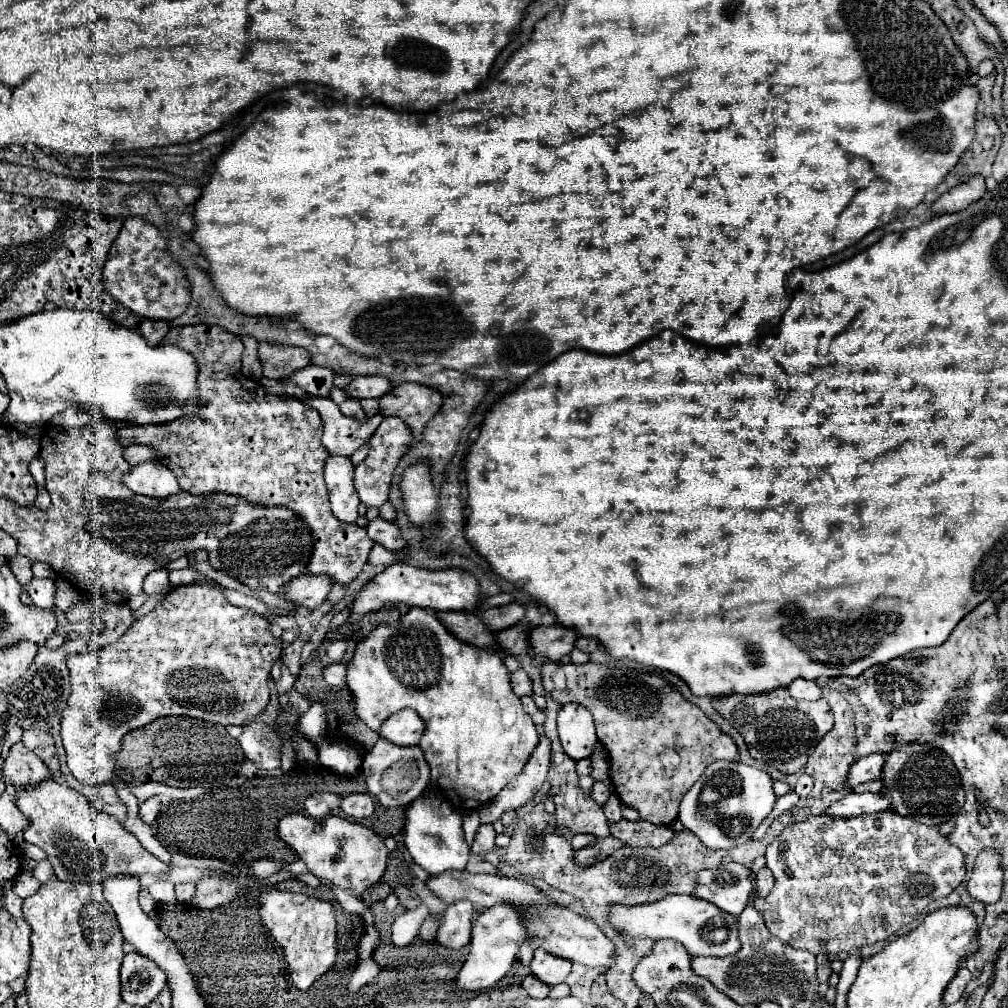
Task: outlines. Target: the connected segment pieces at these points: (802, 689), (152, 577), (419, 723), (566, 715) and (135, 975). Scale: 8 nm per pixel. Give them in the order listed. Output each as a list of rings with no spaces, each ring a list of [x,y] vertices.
[[[797,678],[793,680],[787,690],[791,692],[791,696],[795,700],[819,700],[821,698],[821,688],[811,682],[811,680],[803,680],[803,678]]]
[[[161,568],[161,570],[155,570],[155,572],[151,572],[147,578],[145,578],[145,585],[143,585],[143,592],[146,594],[155,594],[155,592],[159,592],[163,586],[165,586],[165,582],[169,582],[169,572],[165,570],[165,568]]]
[[[399,710],[381,724],[379,736],[399,746],[417,746],[423,736],[423,720],[415,710]]]
[[[565,704],[557,714],[559,740],[565,754],[573,760],[591,756],[597,746],[595,724],[591,712],[581,704]]]
[[[131,952],[121,964],[121,998],[127,1004],[149,1006],[165,988],[165,974],[149,958]]]

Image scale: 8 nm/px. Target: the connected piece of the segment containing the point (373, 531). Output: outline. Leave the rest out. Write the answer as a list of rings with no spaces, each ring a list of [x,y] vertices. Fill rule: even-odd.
[[[375,518],[367,524],[367,534],[373,542],[385,546],[387,550],[399,550],[405,544],[405,540],[399,534],[399,528],[393,522],[381,518]]]

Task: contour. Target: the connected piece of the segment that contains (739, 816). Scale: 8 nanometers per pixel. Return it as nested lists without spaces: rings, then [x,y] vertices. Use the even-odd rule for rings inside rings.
[[[717,760],[705,768],[701,778],[687,790],[681,800],[679,820],[711,850],[727,850],[747,842],[753,830],[773,810],[773,780],[767,772],[741,762]]]

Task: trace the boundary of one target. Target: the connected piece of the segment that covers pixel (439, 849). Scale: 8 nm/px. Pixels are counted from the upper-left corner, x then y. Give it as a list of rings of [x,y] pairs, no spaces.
[[[425,790],[405,810],[405,846],[413,860],[429,874],[441,874],[445,870],[465,870],[471,848],[465,842],[463,818],[447,800],[439,800],[435,790]]]

